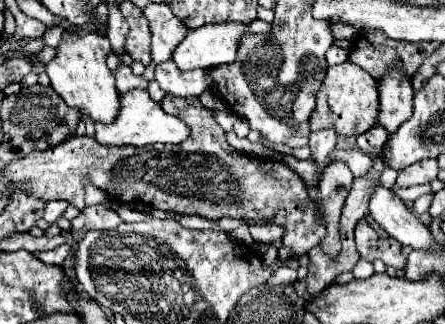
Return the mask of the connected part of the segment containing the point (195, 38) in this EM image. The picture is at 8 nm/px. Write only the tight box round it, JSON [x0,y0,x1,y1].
[173,20,269,72]

